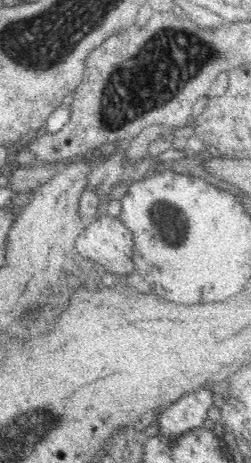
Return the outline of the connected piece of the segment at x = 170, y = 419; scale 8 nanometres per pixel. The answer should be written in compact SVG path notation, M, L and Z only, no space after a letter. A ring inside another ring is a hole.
M199 390L183 396L161 414L159 418L161 435L177 436L191 429L207 426L203 421L211 404L213 398L209 390Z

